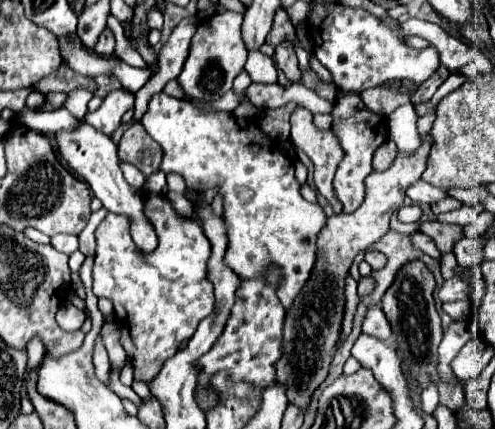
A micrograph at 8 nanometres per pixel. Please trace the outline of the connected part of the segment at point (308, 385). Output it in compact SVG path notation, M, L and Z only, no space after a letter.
M430 136L422 138L422 146L420 146L420 150L416 154L412 154L412 156L398 154L394 164L386 172L372 172L366 178L366 198L364 198L362 206L356 212L352 212L352 214L330 216L326 228L320 232L320 236L318 236L316 266L314 266L314 272L312 272L310 280L306 282L306 286L302 288L300 296L296 298L294 306L286 314L286 320L284 320L284 340L282 340L284 354L278 360L278 364L276 364L276 374L278 374L276 382L284 384L288 388L290 404L306 408L308 402L310 402L312 392L324 382L324 378L328 374L328 368L330 368L330 360L334 356L334 346L336 346L336 340L338 340L338 334L340 334L340 322L342 322L342 314L344 314L344 278L348 276L350 264L352 264L352 260L360 252L366 252L374 242L378 242L388 232L388 222L390 222L392 212L398 210L404 204L408 186L418 182L422 172L424 172L424 168L426 168L428 150L430 150Z

